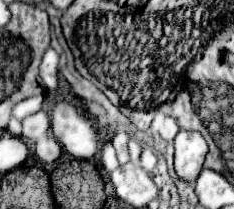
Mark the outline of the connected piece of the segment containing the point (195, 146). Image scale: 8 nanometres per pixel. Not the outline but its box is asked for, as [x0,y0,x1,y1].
[175,130,209,182]

